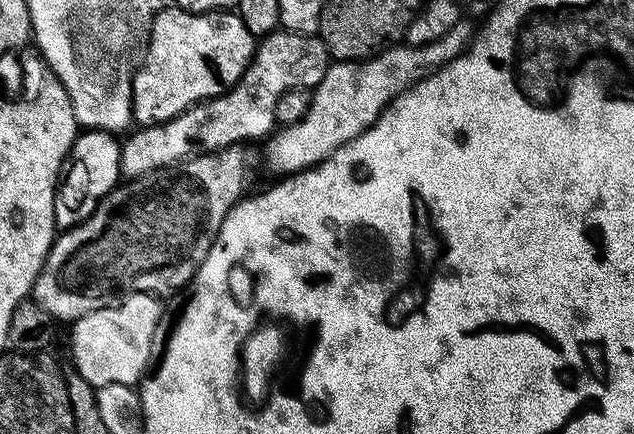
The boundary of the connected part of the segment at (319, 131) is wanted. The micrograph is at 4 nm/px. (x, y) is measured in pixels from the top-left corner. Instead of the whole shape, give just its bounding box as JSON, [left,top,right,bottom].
[265,19,476,175]

